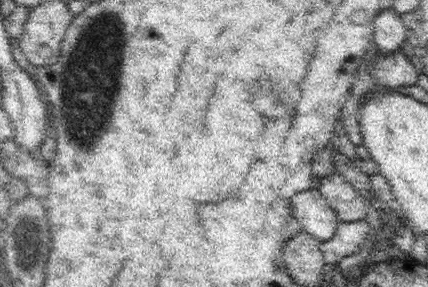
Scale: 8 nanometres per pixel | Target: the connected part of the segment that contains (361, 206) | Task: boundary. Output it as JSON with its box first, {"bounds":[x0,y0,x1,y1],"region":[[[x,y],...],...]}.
{"bounds":[320,174,368,223],"region":[[[340,174],[322,179],[320,194],[328,200],[341,223],[360,223],[368,217],[368,204]]]}

